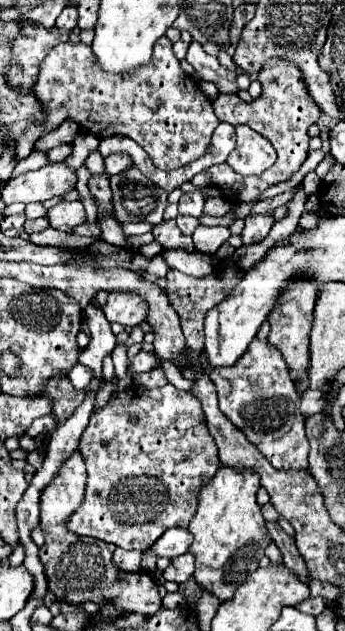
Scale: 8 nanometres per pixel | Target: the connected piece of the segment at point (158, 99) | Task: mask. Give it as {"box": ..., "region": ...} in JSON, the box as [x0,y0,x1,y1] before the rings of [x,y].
{"box":[17,37,219,171],"region":[[[167,37],[157,39],[151,61],[131,73],[107,73],[97,67],[91,45],[81,41],[61,43],[45,57],[35,95],[45,111],[45,119],[33,123],[17,137],[17,159],[25,159],[37,139],[69,119],[79,125],[79,133],[85,131],[99,139],[111,135],[133,139],[147,151],[155,167],[171,171],[205,155],[211,145],[211,135],[219,125],[212,101],[202,93],[193,77],[181,69]]]}

